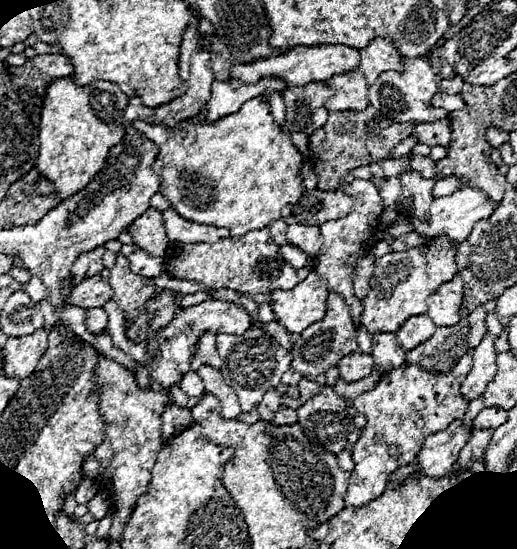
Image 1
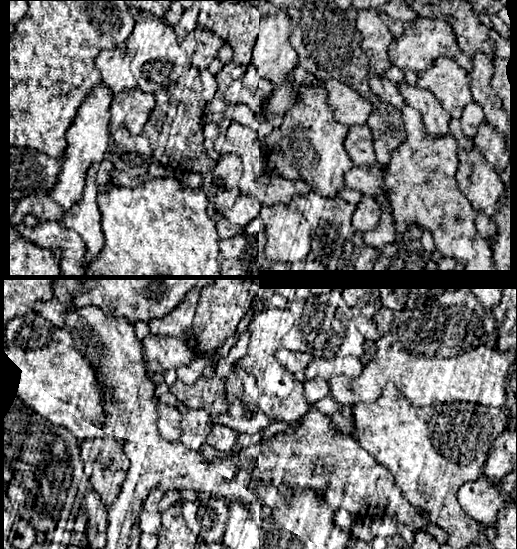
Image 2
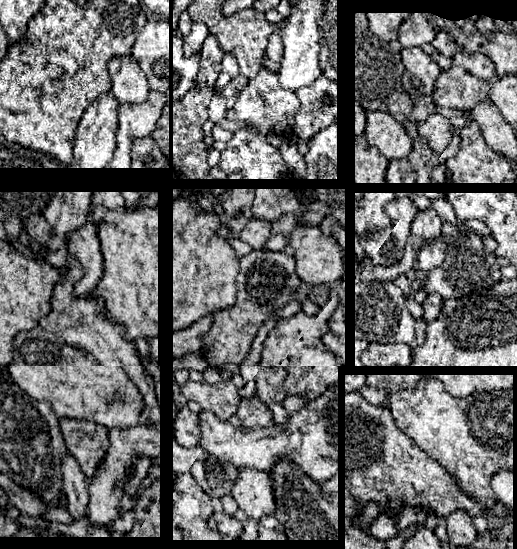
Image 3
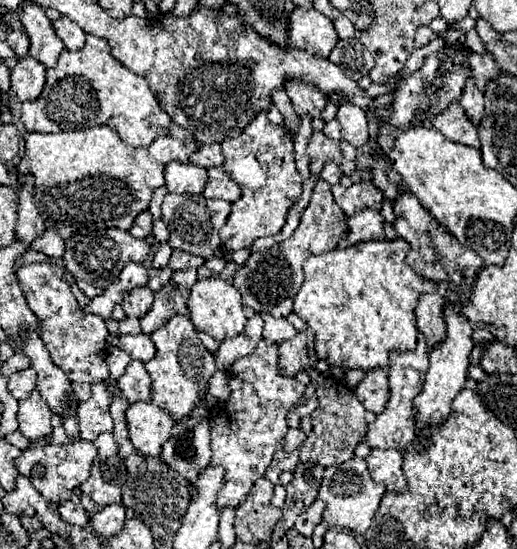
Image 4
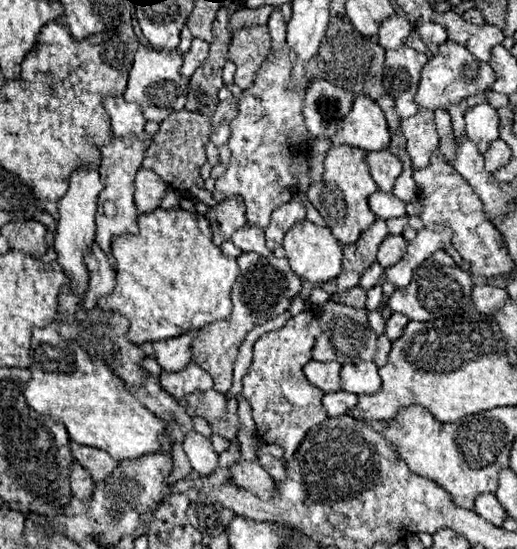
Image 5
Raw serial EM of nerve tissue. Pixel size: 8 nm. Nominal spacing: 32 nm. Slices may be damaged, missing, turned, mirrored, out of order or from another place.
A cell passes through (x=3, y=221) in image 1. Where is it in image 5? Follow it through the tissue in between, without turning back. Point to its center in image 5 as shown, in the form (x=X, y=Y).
(x=97, y=462)

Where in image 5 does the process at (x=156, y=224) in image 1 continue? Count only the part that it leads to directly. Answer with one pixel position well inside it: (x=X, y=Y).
(x=177, y=384)

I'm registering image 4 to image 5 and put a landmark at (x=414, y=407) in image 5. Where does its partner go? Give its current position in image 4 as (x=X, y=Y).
(x=133, y=143)

